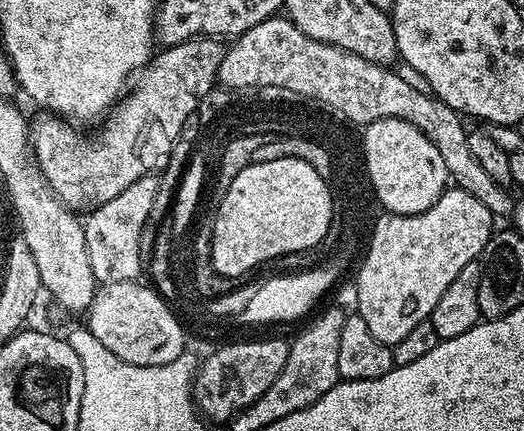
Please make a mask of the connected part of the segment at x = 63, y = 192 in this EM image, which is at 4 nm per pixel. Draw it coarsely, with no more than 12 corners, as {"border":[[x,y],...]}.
{"border":[[217,37],[158,50],[84,139],[32,116],[50,189],[88,213],[161,173],[218,82]]}

